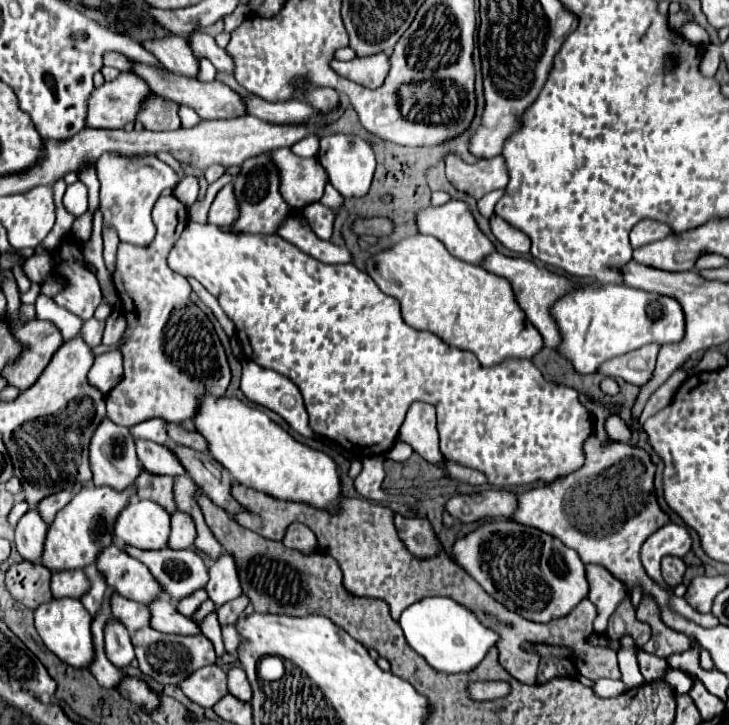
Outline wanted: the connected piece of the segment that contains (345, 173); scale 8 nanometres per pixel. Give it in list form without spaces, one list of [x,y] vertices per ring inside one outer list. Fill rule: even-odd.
[[[344,132],[322,136],[320,150],[318,150],[318,162],[328,172],[332,186],[342,194],[342,198],[362,198],[368,194],[376,162],[374,162],[372,146],[360,136],[344,134]]]

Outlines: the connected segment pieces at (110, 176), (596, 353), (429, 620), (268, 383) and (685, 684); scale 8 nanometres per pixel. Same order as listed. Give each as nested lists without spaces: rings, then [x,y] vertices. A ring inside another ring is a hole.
[[[102,154],[96,162],[98,180],[100,180],[100,208],[104,214],[104,224],[114,226],[122,242],[146,246],[152,242],[156,228],[152,222],[152,208],[166,188],[178,186],[180,176],[156,156],[120,156],[120,154]]]
[[[594,282],[572,290],[552,304],[550,314],[562,334],[556,352],[570,360],[578,374],[592,374],[602,362],[632,352],[644,344],[668,344],[682,340],[684,336],[684,314],[678,300],[636,290],[626,284]]]
[[[424,598],[408,606],[400,616],[400,628],[412,650],[416,650],[424,660],[440,672],[468,672],[482,662],[486,652],[496,644],[498,634],[490,628],[482,628],[478,618],[470,610],[454,604],[450,598]]]
[[[244,360],[242,362],[242,384],[240,384],[240,390],[244,392],[244,396],[254,402],[254,404],[260,404],[276,414],[280,414],[288,426],[292,430],[296,430],[298,434],[306,436],[306,438],[314,438],[314,432],[312,428],[308,426],[308,416],[306,416],[306,408],[304,408],[304,400],[302,400],[302,394],[300,390],[288,380],[284,378],[282,374],[274,372],[274,370],[266,370],[262,366],[258,366],[256,362],[250,362],[250,360]]]
[[[668,668],[668,670],[666,670],[664,680],[666,680],[668,684],[672,684],[672,688],[674,688],[674,692],[676,692],[676,694],[690,692],[690,688],[692,688],[692,680],[690,680],[690,676],[688,676],[686,672],[682,672],[682,670]]]

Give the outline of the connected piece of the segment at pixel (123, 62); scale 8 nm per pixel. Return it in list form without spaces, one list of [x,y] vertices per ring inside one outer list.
[[[106,52],[104,54],[104,66],[112,66],[112,68],[118,68],[120,72],[124,72],[124,70],[130,70],[132,62],[118,52]]]

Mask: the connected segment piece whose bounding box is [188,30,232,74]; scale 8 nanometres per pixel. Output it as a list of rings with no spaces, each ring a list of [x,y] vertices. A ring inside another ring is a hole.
[[[196,30],[196,32],[190,34],[188,44],[190,44],[190,48],[192,48],[192,52],[194,52],[194,56],[196,56],[198,62],[200,62],[202,58],[208,58],[208,60],[216,66],[216,70],[226,70],[226,72],[232,74],[230,58],[226,56],[224,50],[218,48],[218,44],[214,42],[212,36],[208,36],[208,34]]]

